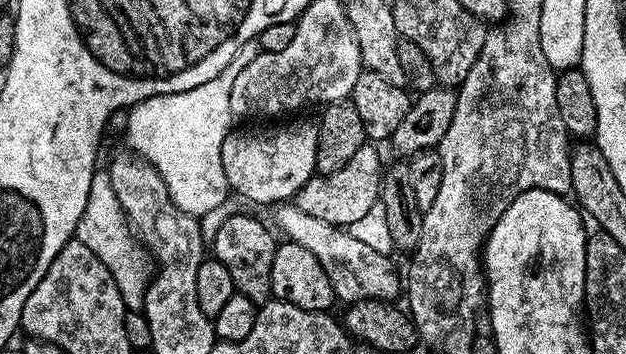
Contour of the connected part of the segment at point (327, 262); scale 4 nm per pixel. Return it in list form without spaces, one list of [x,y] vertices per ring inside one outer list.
[[[284,202],[275,209],[276,224],[280,227],[279,235],[285,241],[302,246],[305,250],[310,250],[314,258],[318,258],[318,263],[322,265],[322,270],[326,270],[326,278],[330,278],[333,297],[337,301],[355,302],[357,300],[390,300],[395,301],[396,295],[402,292],[402,276],[396,273],[396,268],[392,265],[391,255],[383,256],[378,254],[378,250],[373,250],[371,246],[365,246],[363,242],[358,242],[354,234],[348,232],[347,227],[322,222],[322,218],[313,218],[306,214],[295,202]]]

